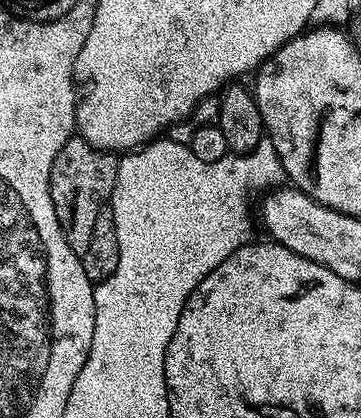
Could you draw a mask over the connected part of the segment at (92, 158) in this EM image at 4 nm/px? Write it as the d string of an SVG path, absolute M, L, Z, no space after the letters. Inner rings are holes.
M74 136L67 140L67 144L63 144L63 148L59 148L51 164L51 204L55 204L55 216L71 252L79 256L87 252L87 244L91 244L91 232L95 232L95 220L99 220L99 212L110 205L118 161L116 153L101 150L92 146L86 138Z

